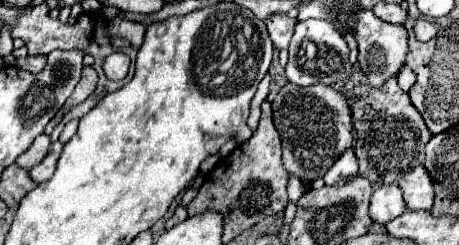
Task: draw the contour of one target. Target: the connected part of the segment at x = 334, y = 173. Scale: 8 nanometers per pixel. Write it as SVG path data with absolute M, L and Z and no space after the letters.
M349 149L349 151L345 151L345 155L341 155L341 159L337 159L337 163L333 163L333 167L325 173L325 183L327 185L333 185L333 183L339 183L339 181L343 181L343 179L347 179L347 177L353 177L353 175L357 175L357 157L355 157L355 153Z

